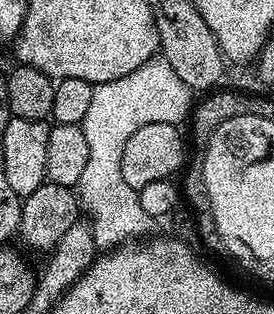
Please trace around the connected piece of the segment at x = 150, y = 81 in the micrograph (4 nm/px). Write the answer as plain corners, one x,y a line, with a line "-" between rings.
163,58
148,60
137,70
131,70
131,74
123,74
123,78
94,87
87,118
83,118
80,125
83,134
87,134
89,157
79,185
79,204
84,215
86,212
90,216
88,219
98,249
112,250
152,233
149,231
155,224
154,217
139,206
137,189
127,186
123,178
123,149
139,126
151,122
184,125
184,120
186,123
190,119
194,104
194,93
181,81
179,74
171,70
171,62

